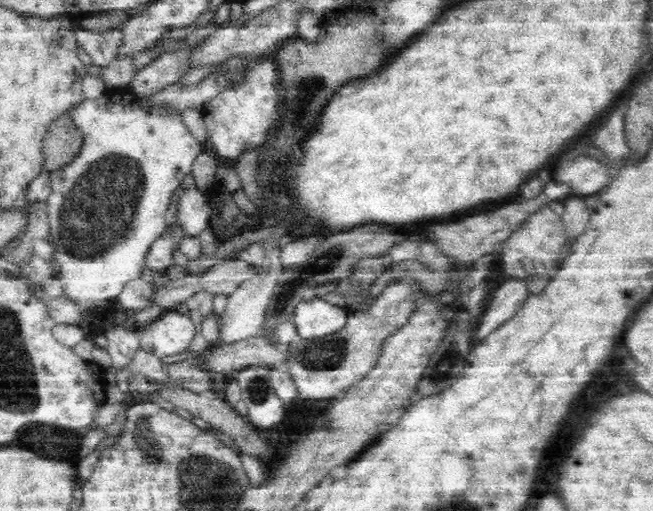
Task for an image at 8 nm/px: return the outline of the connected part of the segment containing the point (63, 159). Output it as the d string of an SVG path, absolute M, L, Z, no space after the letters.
M70 110L64 111L56 119L51 120L43 140L44 147L44 167L52 170L62 165L67 165L71 160L74 160L78 153L85 146L85 136L82 131L78 128L78 125L74 123L74 117Z

